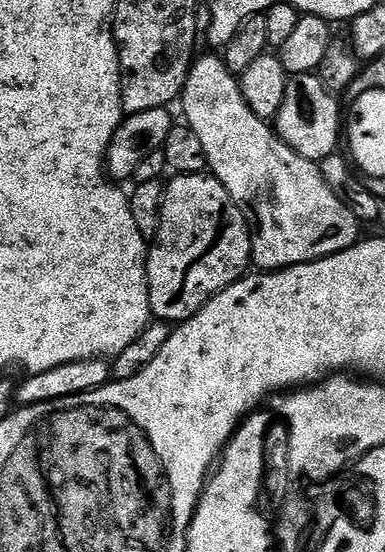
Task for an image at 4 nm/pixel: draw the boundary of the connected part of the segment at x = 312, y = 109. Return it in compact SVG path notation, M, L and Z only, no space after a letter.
M297 73L288 80L285 87L285 103L281 103L281 111L275 116L273 128L297 155L305 159L321 163L332 156L341 145L341 117L339 121L340 98L330 93L315 73Z

